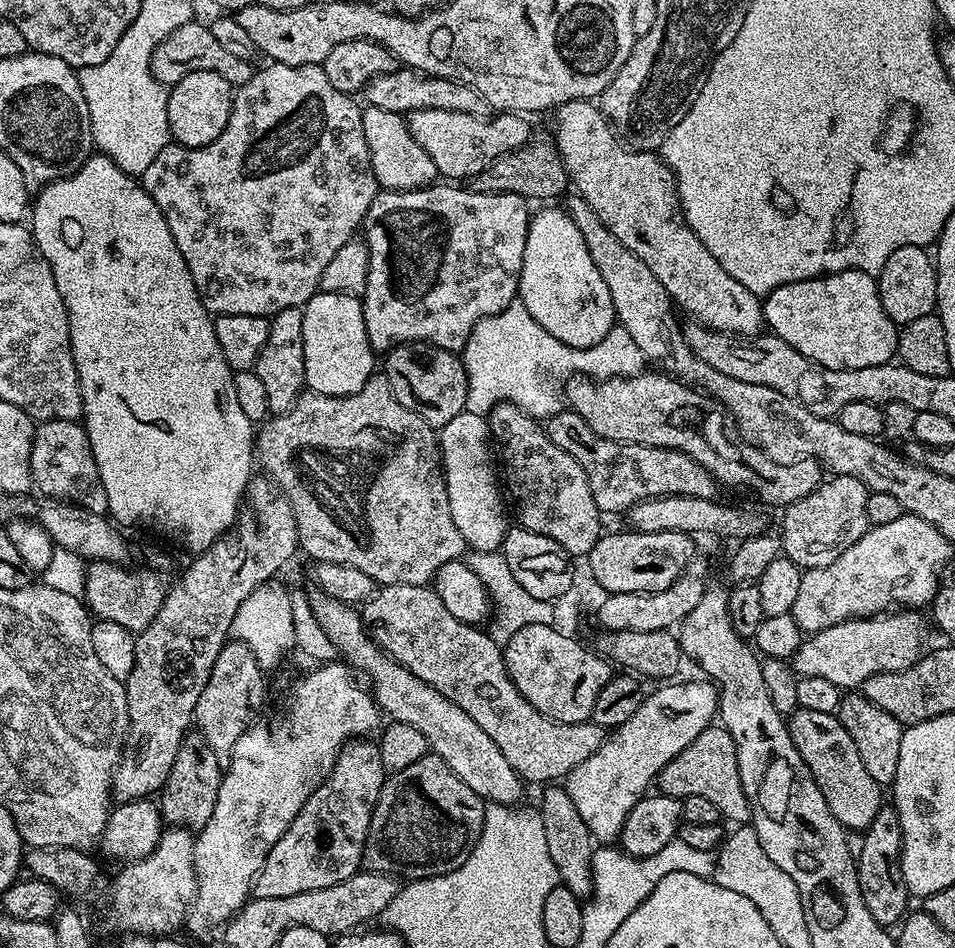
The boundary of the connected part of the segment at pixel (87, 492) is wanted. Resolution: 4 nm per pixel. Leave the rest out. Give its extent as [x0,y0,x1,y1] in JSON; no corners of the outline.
[30,420,108,515]

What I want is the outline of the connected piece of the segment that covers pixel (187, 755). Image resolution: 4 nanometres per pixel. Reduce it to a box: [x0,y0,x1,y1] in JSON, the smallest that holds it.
[158,730,222,830]

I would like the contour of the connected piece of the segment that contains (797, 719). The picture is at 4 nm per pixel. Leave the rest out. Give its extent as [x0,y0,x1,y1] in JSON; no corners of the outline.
[786,706,882,830]

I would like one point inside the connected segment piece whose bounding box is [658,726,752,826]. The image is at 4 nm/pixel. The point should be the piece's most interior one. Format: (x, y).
(709, 766)

